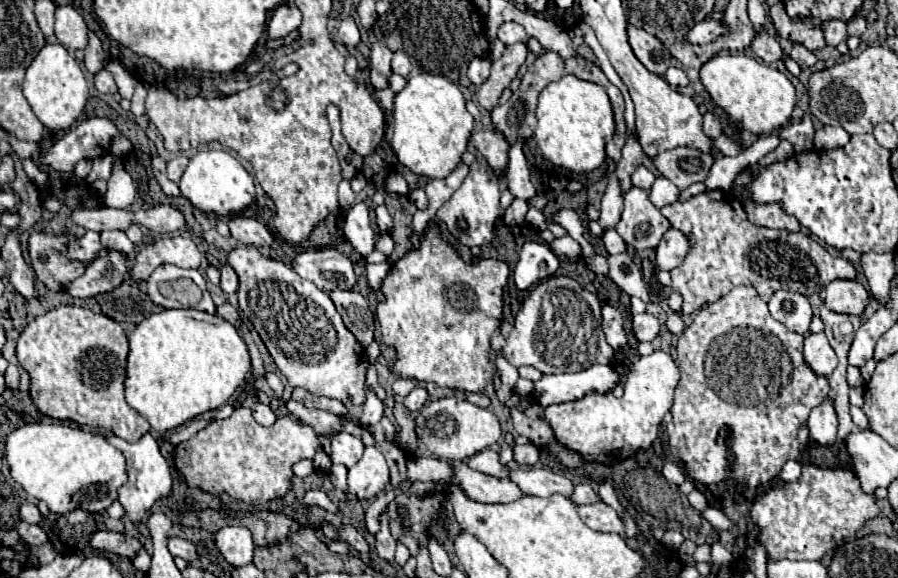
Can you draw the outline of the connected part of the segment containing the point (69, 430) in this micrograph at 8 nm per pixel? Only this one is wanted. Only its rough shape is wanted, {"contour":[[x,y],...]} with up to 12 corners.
{"contour":[[33,422],[7,436],[11,478],[51,512],[101,512],[127,478],[97,434]]}

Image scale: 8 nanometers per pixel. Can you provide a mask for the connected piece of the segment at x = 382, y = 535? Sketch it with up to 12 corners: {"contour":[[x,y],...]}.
{"contour":[[387,514],[381,518],[381,530],[375,534],[375,552],[393,562],[395,540],[389,534]]}

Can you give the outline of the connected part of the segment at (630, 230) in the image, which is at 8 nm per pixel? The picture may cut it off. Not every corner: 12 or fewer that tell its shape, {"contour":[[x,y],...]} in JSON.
{"contour":[[647,190],[625,192],[615,226],[635,250],[657,248],[669,220]]}

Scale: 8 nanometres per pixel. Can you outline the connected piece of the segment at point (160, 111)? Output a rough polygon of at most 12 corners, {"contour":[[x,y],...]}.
{"contour":[[333,44],[225,98],[149,90],[165,150],[249,160],[291,244],[339,210],[327,106],[361,156],[385,116]]}

